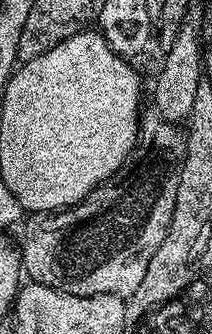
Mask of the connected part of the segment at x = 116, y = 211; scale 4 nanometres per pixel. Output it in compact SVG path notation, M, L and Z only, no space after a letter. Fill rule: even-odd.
M154 111L144 112L139 119L139 134L135 149L127 158L127 164L108 181L98 185L84 201L70 205L68 209L57 209L54 213L32 213L22 222L23 245L21 244L21 269L32 282L69 295L117 295L131 297L145 271L149 259L161 247L173 219L173 207L177 203L177 183L183 166L187 139L184 130L174 121L166 121Z

